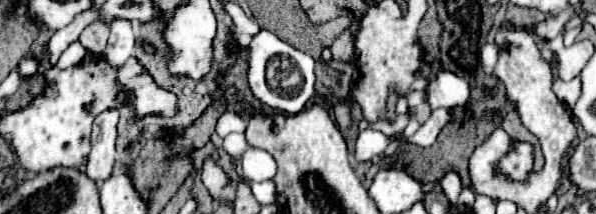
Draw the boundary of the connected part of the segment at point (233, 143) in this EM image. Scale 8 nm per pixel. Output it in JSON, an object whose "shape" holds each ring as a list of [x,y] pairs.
{"shape":[[[230,133],[230,135],[224,137],[224,141],[222,141],[222,149],[230,155],[230,159],[232,159],[232,163],[234,163],[234,169],[236,169],[236,173],[238,173],[238,177],[240,177],[240,181],[244,181],[244,177],[242,177],[242,173],[240,173],[240,159],[242,159],[244,151],[248,149],[246,137],[244,137],[242,133]]]}

